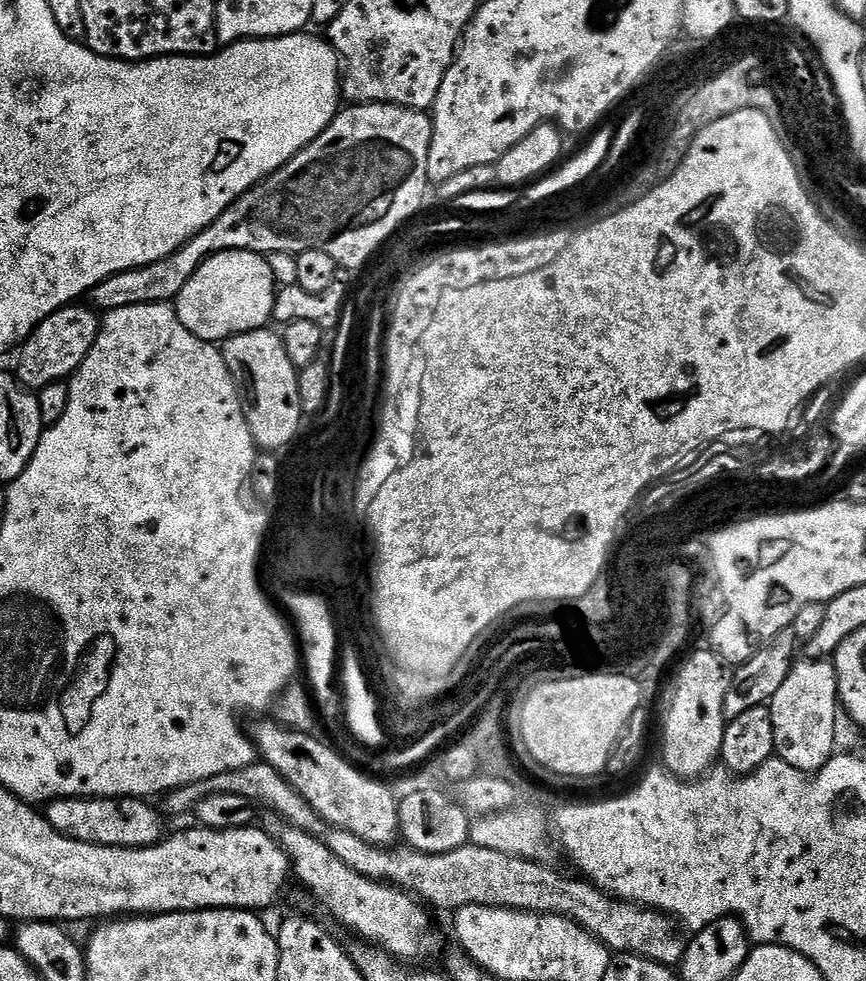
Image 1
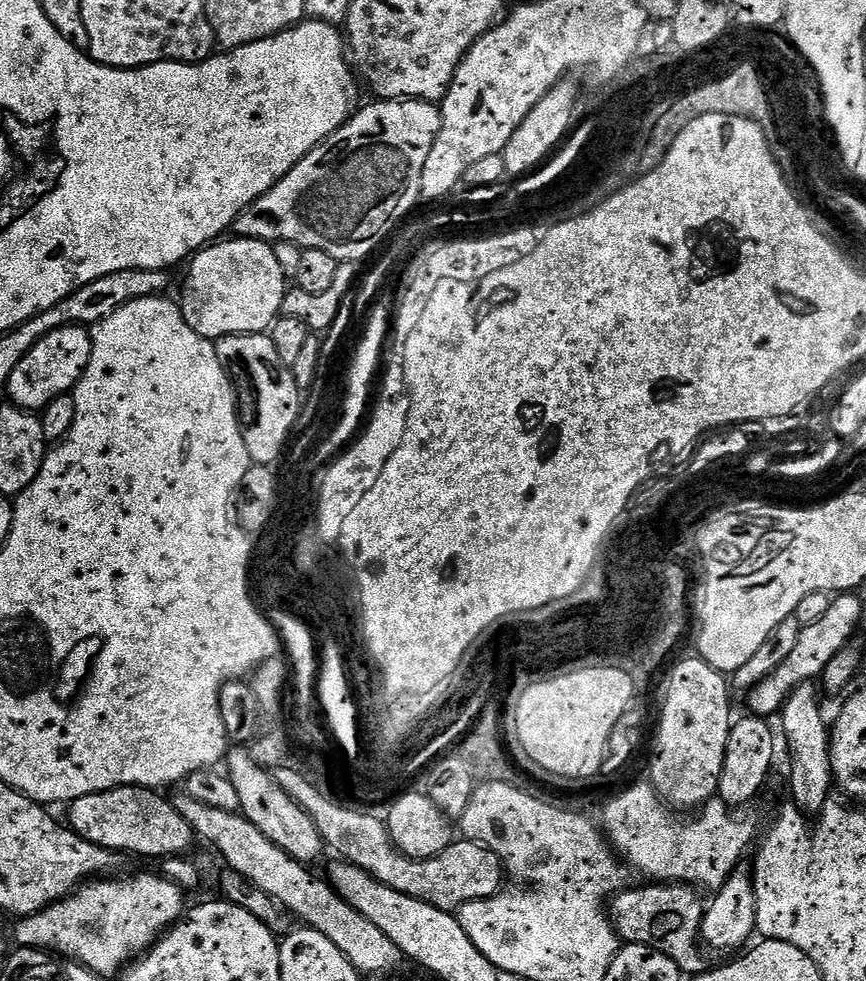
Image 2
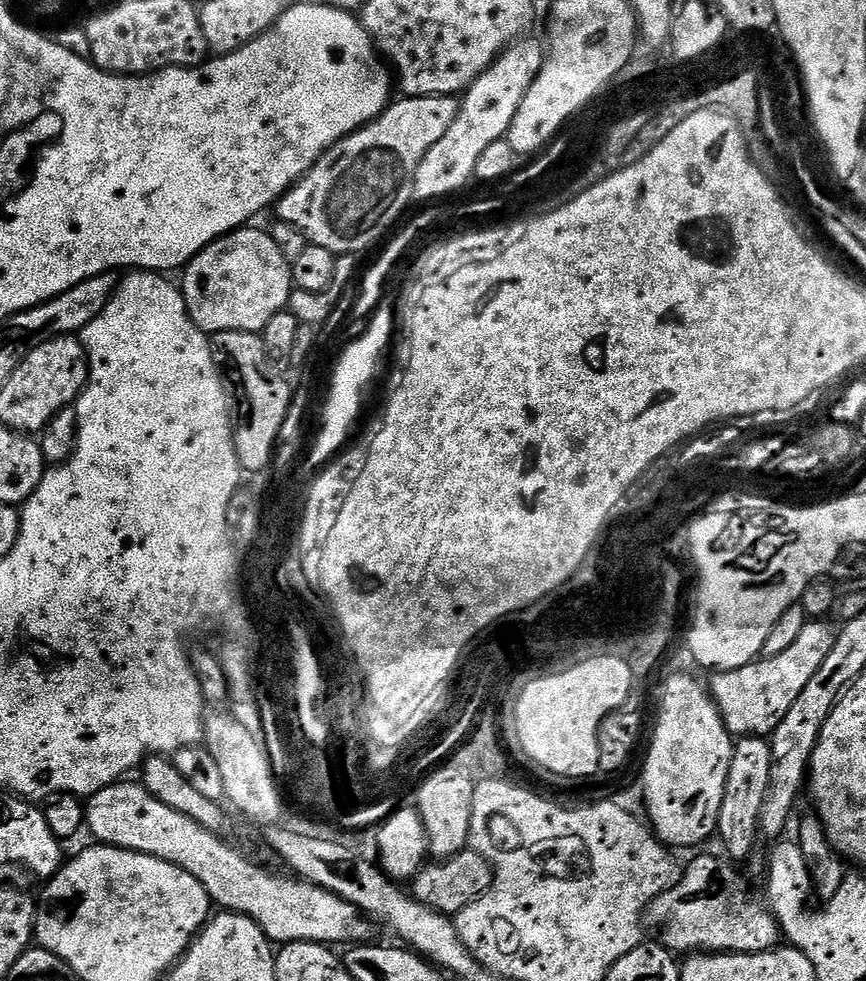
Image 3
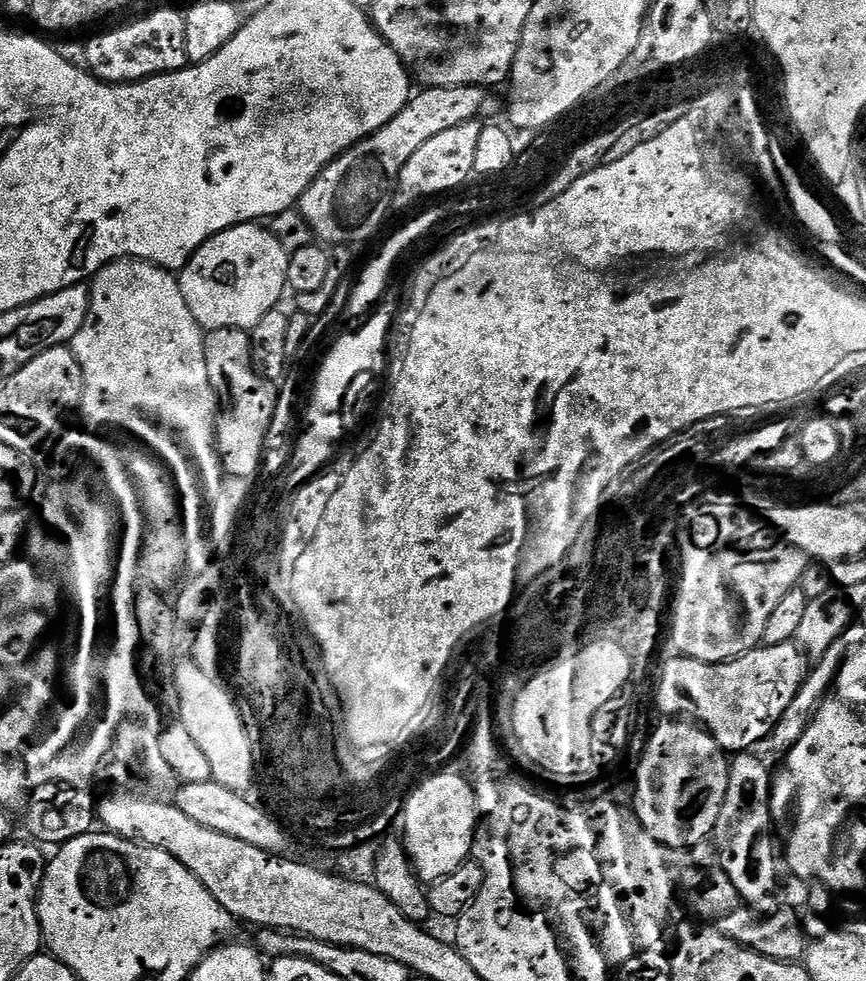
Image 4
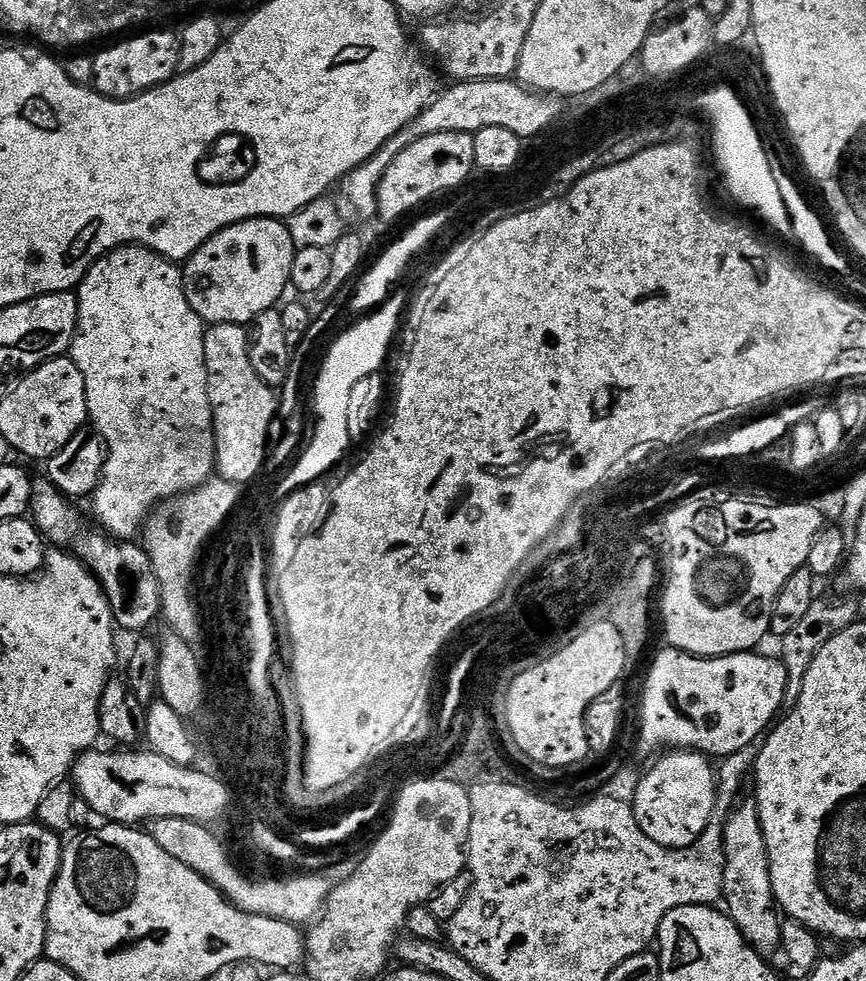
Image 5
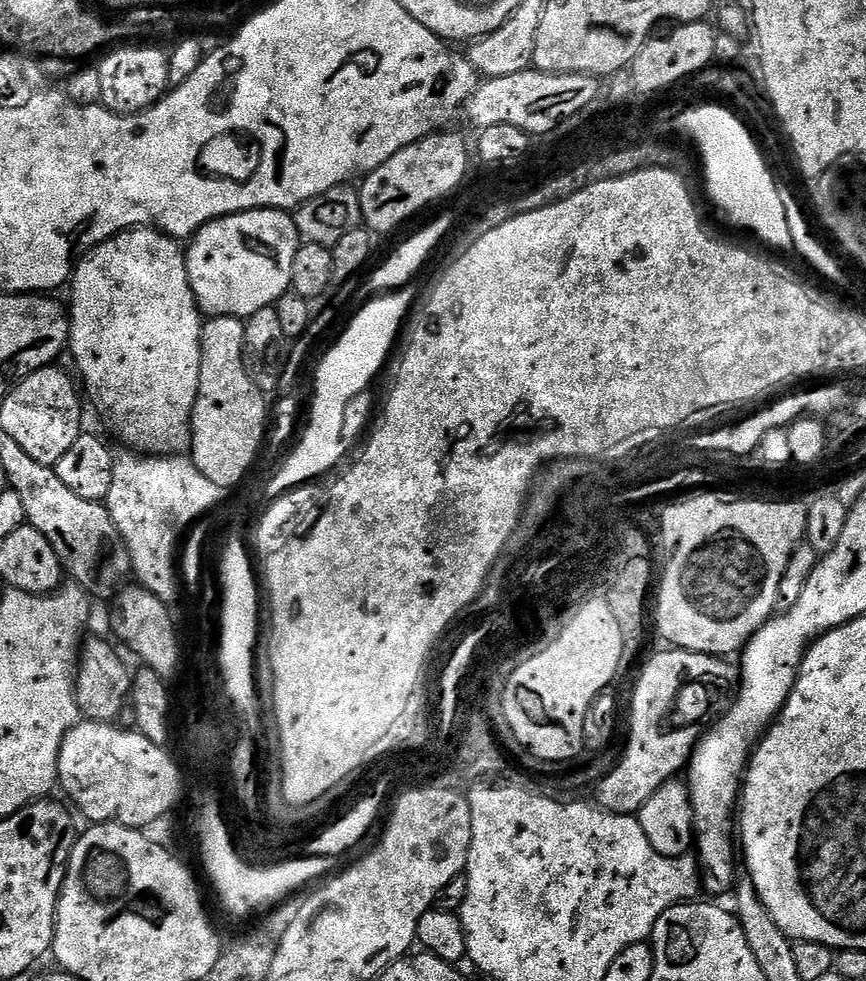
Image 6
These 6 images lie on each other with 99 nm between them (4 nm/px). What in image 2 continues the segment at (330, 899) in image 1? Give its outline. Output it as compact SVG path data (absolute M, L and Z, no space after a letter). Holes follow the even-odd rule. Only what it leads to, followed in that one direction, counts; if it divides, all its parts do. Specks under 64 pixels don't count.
M233 747L226 757L227 764L226 777L238 794L239 811L243 816L254 822L254 826L258 826L258 830L262 830L262 834L266 834L266 838L274 842L274 846L282 846L282 850L286 850L290 858L299 860L301 864L315 865L315 860L326 852L326 845L306 810L292 801L290 794L286 794L282 786L278 786L275 775L259 765L247 747Z

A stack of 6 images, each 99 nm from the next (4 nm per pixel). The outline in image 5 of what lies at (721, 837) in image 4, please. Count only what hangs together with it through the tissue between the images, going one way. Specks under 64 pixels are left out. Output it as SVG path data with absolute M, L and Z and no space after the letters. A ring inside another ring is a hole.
M737 803L725 828L725 876L723 903L728 903L726 915L738 926L744 941L759 956L772 958L781 951L782 916L770 878L770 862L762 834L762 822L755 803Z

